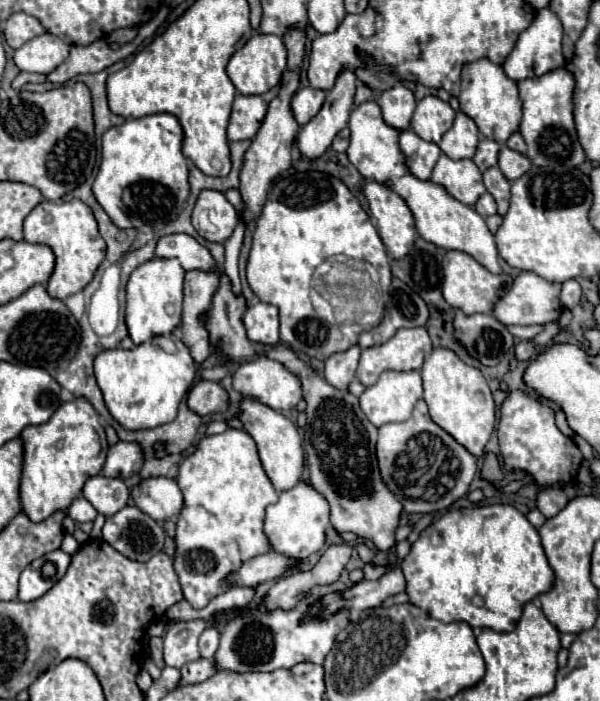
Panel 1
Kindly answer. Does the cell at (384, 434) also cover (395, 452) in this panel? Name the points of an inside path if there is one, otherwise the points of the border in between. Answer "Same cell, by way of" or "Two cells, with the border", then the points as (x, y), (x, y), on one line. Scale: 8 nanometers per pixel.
Same cell, by way of (389, 443)

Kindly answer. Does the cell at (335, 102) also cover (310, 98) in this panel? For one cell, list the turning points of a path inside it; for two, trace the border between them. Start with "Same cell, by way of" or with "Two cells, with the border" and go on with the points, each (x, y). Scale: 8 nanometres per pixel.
Two cells, with the border (301, 127), (305, 126), (320, 112), (325, 102), (326, 92)

